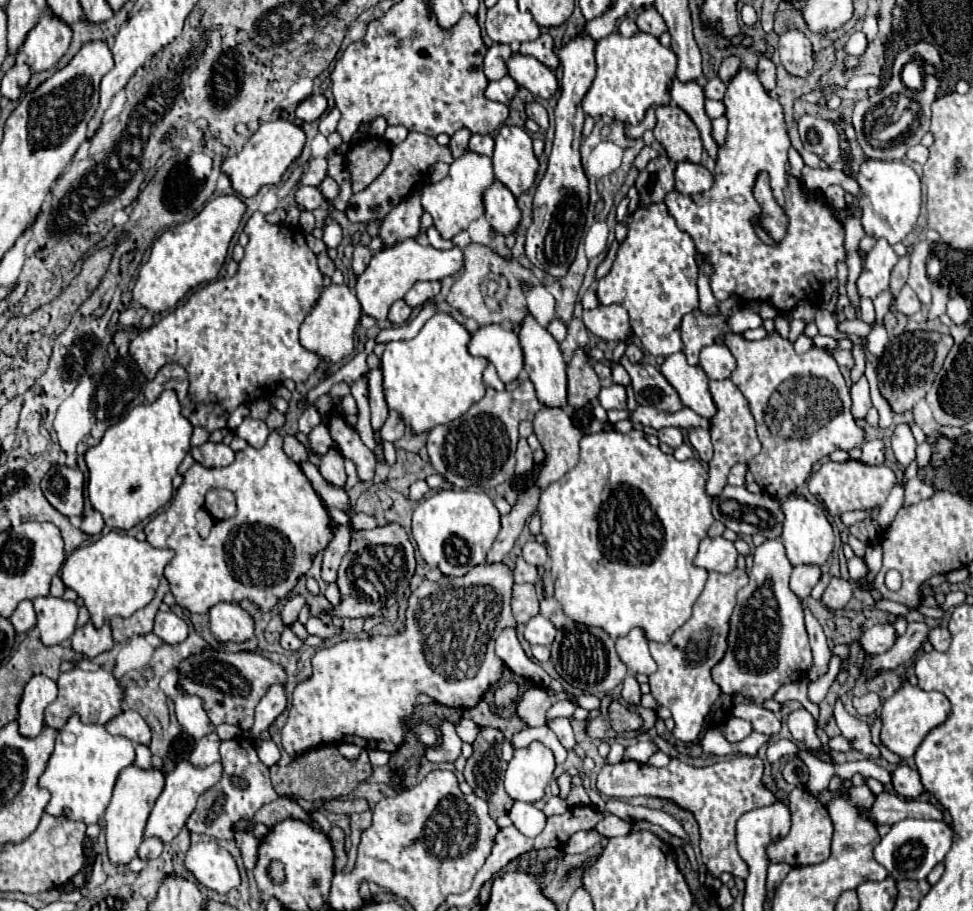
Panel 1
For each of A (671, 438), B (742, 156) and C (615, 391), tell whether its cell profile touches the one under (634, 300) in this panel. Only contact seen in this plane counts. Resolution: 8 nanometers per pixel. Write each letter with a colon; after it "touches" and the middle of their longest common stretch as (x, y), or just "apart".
A: apart
B: touches (681, 229)
C: apart

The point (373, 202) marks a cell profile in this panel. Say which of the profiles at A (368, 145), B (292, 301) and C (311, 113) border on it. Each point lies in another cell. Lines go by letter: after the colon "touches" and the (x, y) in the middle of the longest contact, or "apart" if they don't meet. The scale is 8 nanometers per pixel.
A: touches (378, 175)
B: apart
C: apart

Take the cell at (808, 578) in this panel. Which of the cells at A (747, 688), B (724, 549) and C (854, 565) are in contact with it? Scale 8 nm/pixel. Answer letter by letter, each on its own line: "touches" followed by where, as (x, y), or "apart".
A: touches (791, 589)
B: apart
C: apart

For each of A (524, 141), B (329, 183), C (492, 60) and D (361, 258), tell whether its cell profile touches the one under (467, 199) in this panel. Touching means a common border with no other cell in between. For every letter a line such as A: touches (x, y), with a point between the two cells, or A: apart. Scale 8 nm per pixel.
A: touches (492, 168)
B: apart
C: apart
D: apart

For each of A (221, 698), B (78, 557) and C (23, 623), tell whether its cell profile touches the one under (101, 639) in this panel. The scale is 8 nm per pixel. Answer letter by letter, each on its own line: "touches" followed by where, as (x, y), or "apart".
A: apart
B: touches (100, 625)
C: apart

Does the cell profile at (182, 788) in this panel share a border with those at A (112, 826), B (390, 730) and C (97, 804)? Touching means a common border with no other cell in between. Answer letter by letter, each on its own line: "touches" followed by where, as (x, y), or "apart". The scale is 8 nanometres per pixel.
A: touches (153, 804)
B: apart
C: apart

